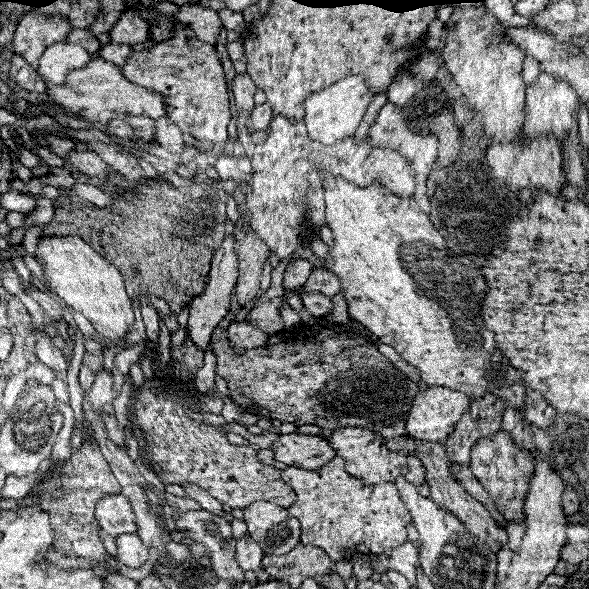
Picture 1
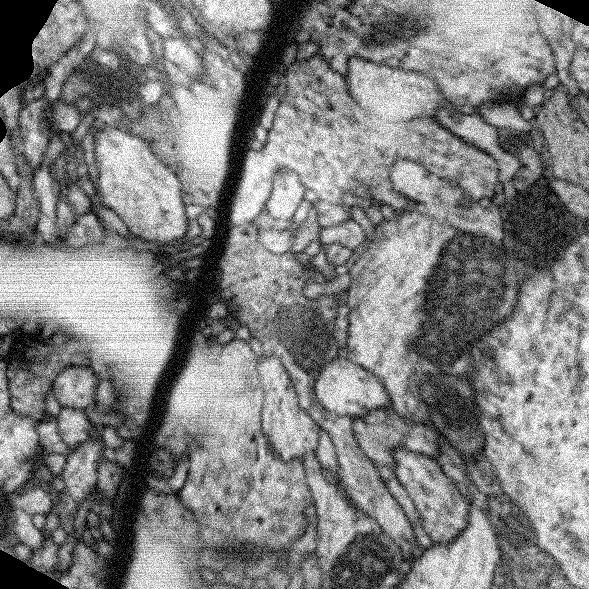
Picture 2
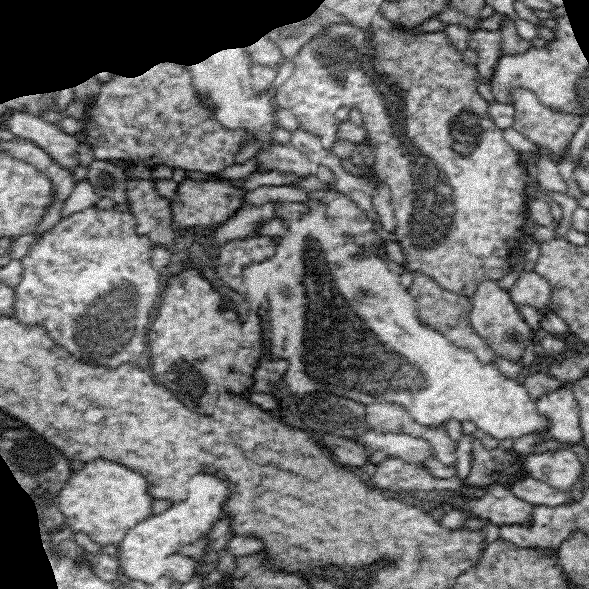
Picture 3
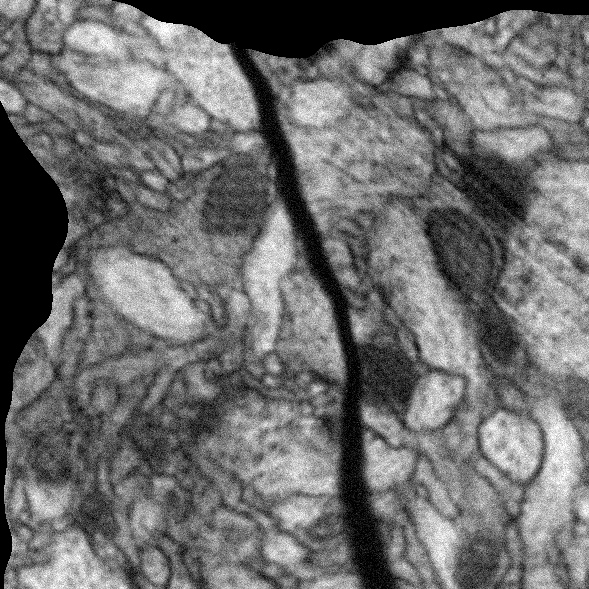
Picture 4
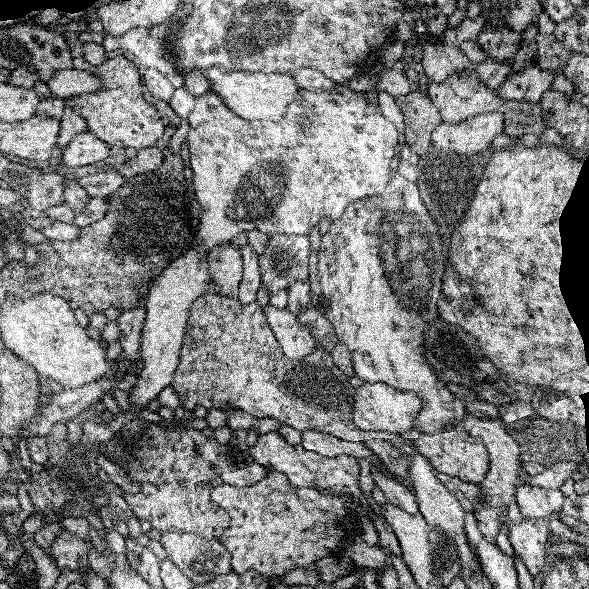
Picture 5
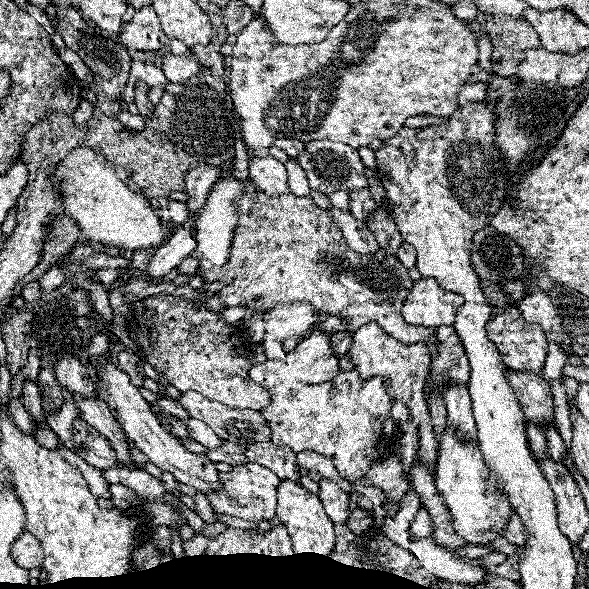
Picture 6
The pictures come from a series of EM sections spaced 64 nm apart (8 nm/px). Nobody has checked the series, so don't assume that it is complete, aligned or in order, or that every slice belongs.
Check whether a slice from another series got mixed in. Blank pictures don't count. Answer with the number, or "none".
3

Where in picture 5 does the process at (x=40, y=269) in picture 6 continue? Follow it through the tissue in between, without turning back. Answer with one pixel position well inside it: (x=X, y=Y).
(x=22, y=450)

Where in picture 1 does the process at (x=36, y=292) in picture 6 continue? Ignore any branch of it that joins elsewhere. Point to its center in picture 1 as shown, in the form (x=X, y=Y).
(x=86, y=377)

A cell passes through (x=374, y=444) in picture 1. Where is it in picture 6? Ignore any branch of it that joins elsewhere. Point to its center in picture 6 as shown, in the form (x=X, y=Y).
(x=406, y=371)

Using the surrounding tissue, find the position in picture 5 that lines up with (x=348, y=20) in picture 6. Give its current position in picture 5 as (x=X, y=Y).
(x=295, y=99)

